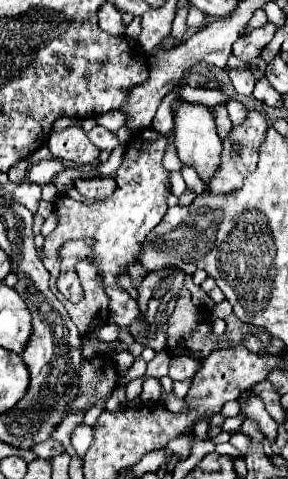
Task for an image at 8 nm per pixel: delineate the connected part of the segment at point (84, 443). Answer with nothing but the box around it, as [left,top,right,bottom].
[72,425,92,459]

